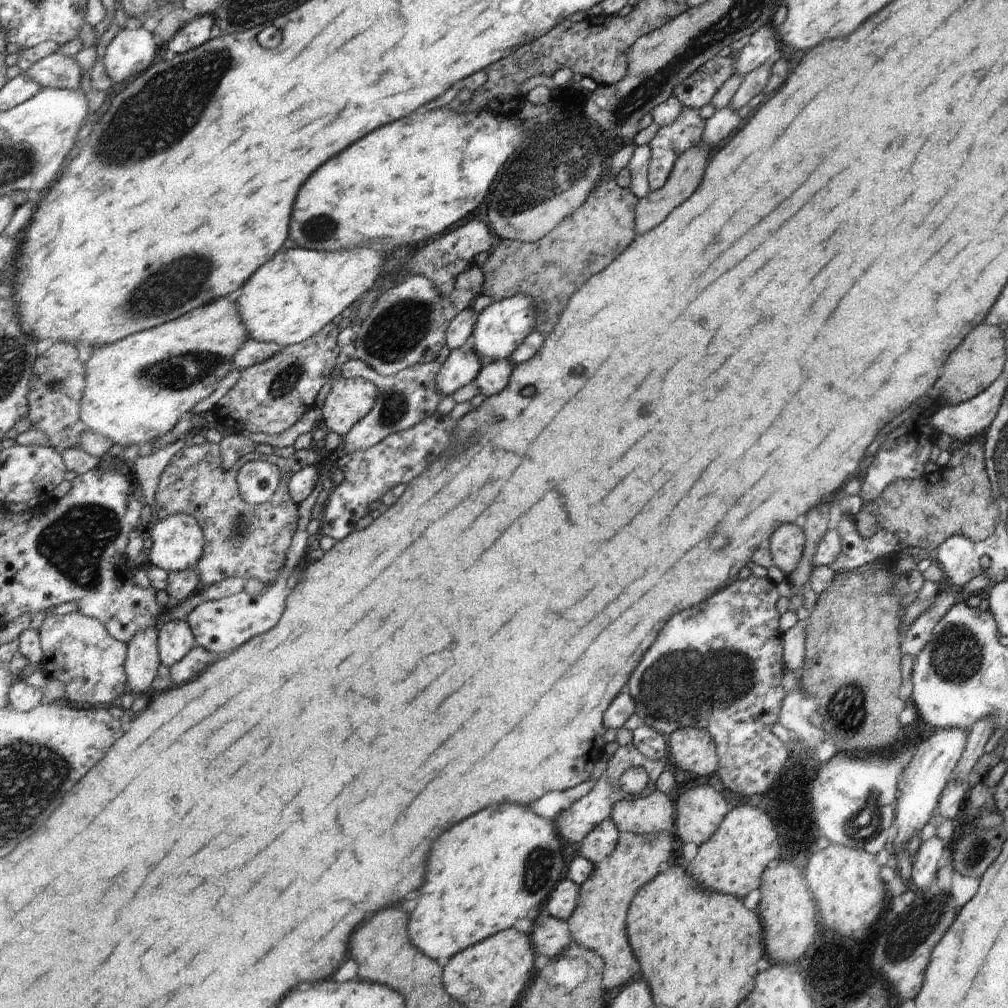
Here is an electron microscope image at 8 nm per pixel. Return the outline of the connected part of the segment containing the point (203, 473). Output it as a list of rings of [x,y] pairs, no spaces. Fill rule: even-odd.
[[[206,442],[203,445],[184,447],[171,459],[161,475],[156,494],[155,519],[166,519],[173,513],[186,512],[199,521],[207,542],[202,562],[196,567],[202,576],[203,586],[233,577],[246,581],[257,578],[269,586],[283,571],[287,552],[299,526],[299,506],[290,495],[289,481],[303,467],[315,464],[318,464],[317,454],[310,449],[300,449],[286,458],[249,453],[240,458],[235,466],[227,469],[220,443]],[[251,461],[276,464],[283,473],[277,492],[266,503],[252,505],[241,494],[238,472]]]

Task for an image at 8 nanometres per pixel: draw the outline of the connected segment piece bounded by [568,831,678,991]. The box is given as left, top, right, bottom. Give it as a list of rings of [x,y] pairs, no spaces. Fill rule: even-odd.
[[[622,831],[615,852],[596,865],[589,880],[580,885],[578,907],[568,920],[568,925],[575,943],[597,952],[605,961],[602,984],[605,991],[621,988],[623,984],[631,982],[637,972],[641,972],[641,964],[633,956],[627,938],[627,910],[637,892],[661,872],[661,864],[672,859],[677,845],[676,837],[670,833],[638,835]]]

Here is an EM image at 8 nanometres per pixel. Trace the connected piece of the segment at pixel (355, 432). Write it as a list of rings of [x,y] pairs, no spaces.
[[[349,359],[343,366],[341,378],[369,379],[379,387],[377,403],[363,420],[360,420],[345,437],[345,449],[347,453],[371,448],[385,440],[390,434],[406,431],[416,424],[437,413],[439,404],[443,402],[444,394],[440,391],[436,380],[442,370],[443,363],[439,360],[430,363],[417,363],[413,367],[406,368],[394,375],[385,376],[377,372],[364,360]]]

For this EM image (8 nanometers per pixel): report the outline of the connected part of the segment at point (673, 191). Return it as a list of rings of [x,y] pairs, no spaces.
[[[703,144],[691,147],[687,152],[679,156],[678,162],[675,163],[674,171],[671,173],[666,186],[660,191],[652,191],[649,193],[649,196],[639,199],[636,208],[636,228],[639,228],[639,234],[647,234],[647,232],[651,232],[653,228],[657,228],[659,224],[663,224],[663,222],[667,220],[667,216],[669,216],[677,206],[681,206],[685,200],[691,198],[691,194],[695,192],[697,184],[701,182],[703,168],[705,168],[705,164],[707,164],[707,156],[709,156],[709,147]]]

